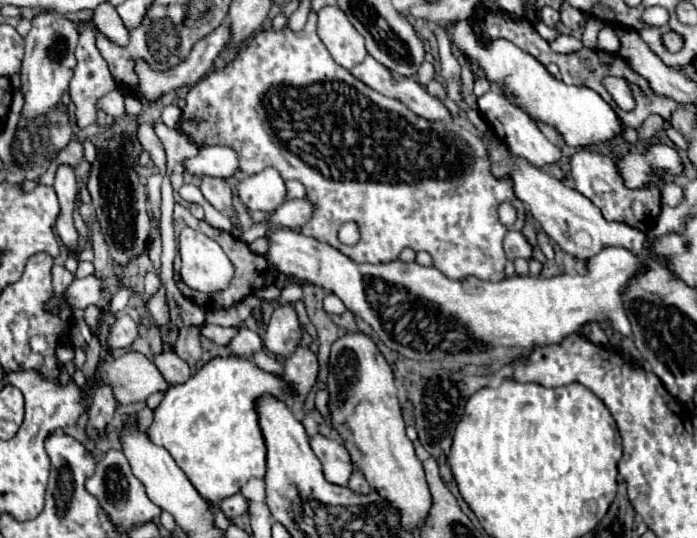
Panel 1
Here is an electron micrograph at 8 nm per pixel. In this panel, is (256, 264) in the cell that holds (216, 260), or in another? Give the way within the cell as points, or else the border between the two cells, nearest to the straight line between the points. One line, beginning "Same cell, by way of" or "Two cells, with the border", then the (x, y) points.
Two cells, with the border (224, 289), (230, 286), (231, 278), (234, 278), (234, 264), (231, 264), (229, 256), (223, 252), (220, 244), (210, 236), (205, 235)

